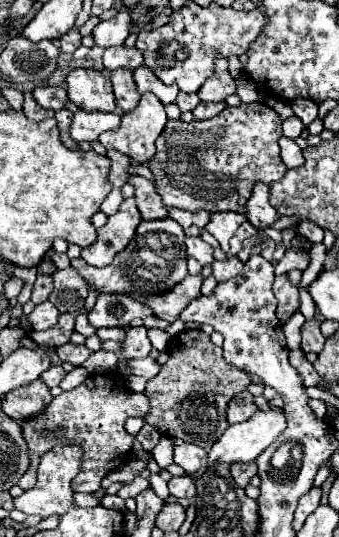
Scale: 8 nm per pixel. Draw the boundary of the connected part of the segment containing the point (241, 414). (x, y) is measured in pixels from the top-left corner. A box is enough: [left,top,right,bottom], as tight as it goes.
[228,392,256,424]

